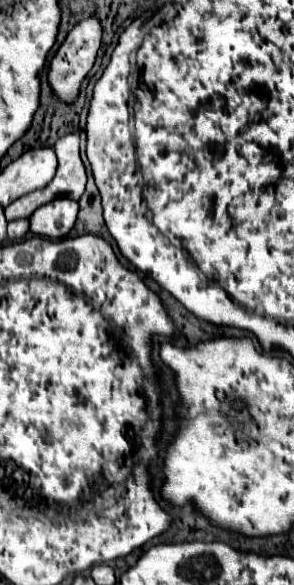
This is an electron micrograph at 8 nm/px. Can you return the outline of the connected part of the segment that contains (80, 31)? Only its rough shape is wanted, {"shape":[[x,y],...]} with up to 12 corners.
{"shape":[[87,17],[49,63],[49,87],[71,105],[95,65],[101,23]]}

